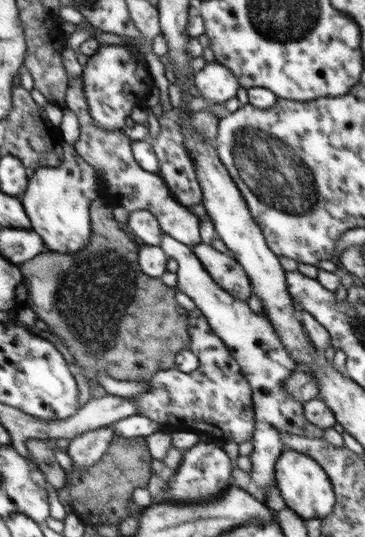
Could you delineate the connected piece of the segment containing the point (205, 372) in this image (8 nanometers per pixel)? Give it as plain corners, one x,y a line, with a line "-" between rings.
195,307
188,312
187,332
191,336
191,352
199,359
196,370
185,374
179,370
153,374
151,387
145,393
129,397
137,404
137,414
151,418
165,433
207,432
224,442
247,442
255,431
253,390
245,380
241,366
231,356
231,350
215,334
203,313

